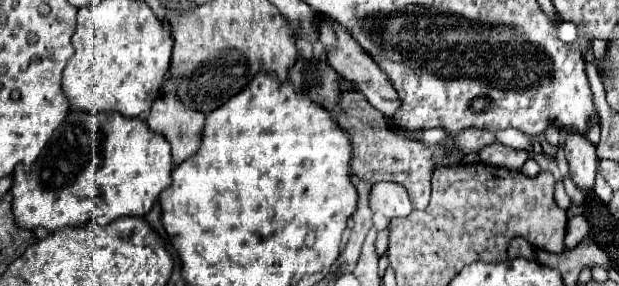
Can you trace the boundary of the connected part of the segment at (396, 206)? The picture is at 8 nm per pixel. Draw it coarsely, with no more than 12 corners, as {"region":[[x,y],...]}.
{"region":[[374,183],[370,207],[388,219],[412,213],[408,191]]}

